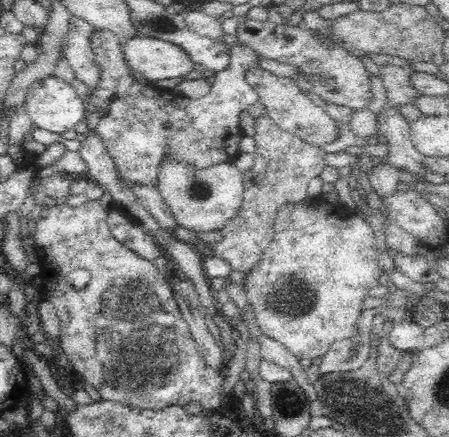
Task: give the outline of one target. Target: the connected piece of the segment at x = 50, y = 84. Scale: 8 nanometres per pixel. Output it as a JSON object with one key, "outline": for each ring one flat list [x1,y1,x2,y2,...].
{"outline":[[53,75,34,82,28,88,23,103,31,117,31,122,37,128,43,128,43,130,49,130,49,132,55,132,58,135,73,129,77,122,83,120,83,116,87,115,84,105,85,100,77,95,75,88,71,84]]}

